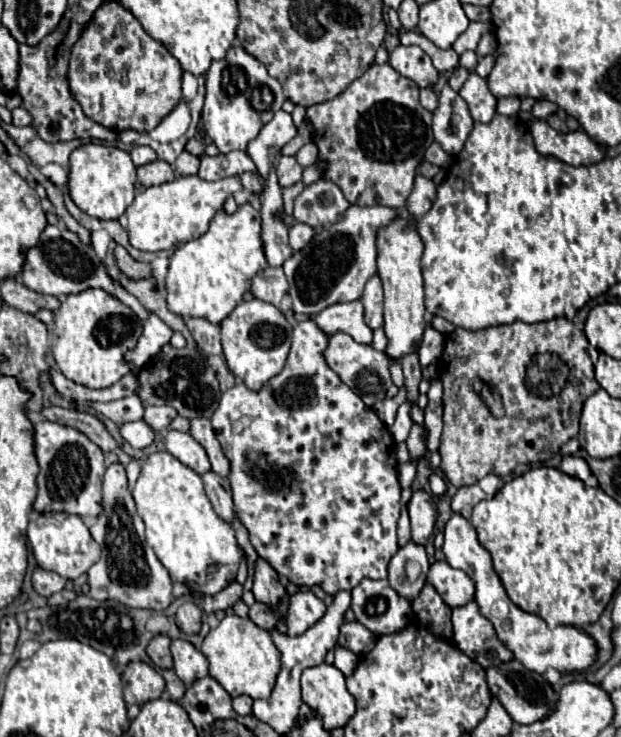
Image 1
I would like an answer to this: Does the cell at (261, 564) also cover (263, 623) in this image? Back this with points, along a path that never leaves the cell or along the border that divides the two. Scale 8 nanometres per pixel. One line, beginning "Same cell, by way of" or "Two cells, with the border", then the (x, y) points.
Two cells, with the border (255, 601), (274, 604), (277, 603), (287, 592)

